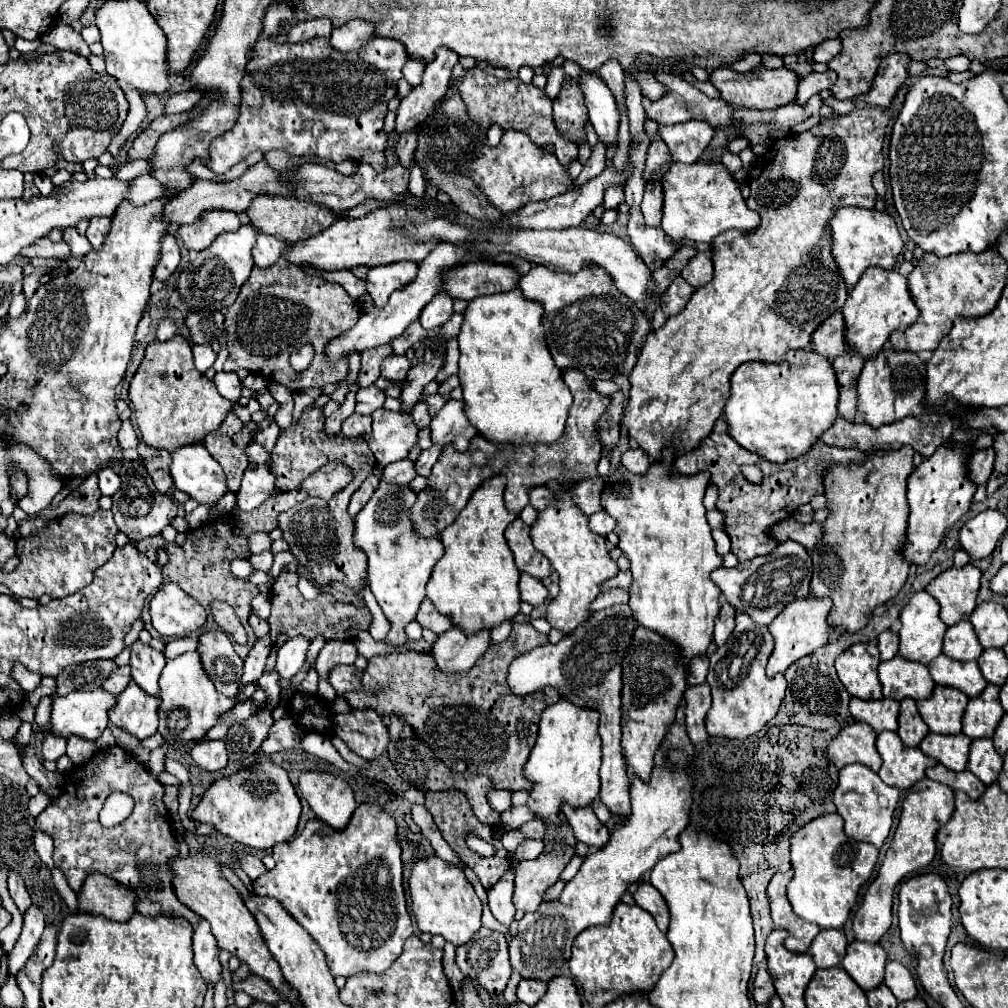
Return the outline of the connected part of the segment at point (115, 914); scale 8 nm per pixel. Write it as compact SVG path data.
M92 873L88 881L84 881L84 889L78 893L78 911L102 915L112 921L128 921L134 913L136 895L126 887L118 885L110 877L100 873Z

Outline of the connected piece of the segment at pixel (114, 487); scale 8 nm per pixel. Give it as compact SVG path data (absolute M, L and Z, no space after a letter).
M100 469L98 471L98 485L102 495L114 495L120 487L120 479L112 469Z

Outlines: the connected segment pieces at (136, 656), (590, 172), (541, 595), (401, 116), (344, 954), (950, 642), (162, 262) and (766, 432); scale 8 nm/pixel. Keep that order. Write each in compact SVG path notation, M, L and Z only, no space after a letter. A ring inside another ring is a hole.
M140 641L132 645L132 657L130 657L132 679L138 683L138 687L142 687L146 693L154 697L160 695L158 679L164 665L166 665L166 659L160 651L154 651L150 645L142 645Z
M598 141L594 147L592 147L592 155L590 159L586 161L582 173L578 175L576 183L574 185L582 185L582 181L588 181L592 177L596 177L598 173L602 173L606 169L606 145L602 141Z
M522 573L518 587L520 587L520 599L530 605L540 605L548 597L546 587L538 579L528 577L528 573Z
M440 47L436 51L434 61L430 61L422 73L422 83L418 87L412 87L412 91L400 101L398 117L396 117L396 131L410 131L418 125L418 121L424 121L434 103L440 101L450 85L450 67L458 63L458 53L452 49Z
M360 803L344 829L332 829L320 819L310 819L302 835L272 849L276 867L254 881L256 895L276 899L290 917L314 937L326 953L326 961L334 977L384 973L392 961L402 955L402 945L412 935L412 921L402 887L402 847L396 831L396 819L374 803Z
M960 621L946 629L944 655L956 661L972 661L978 659L980 653L982 653L982 645L978 643L970 621Z
M166 235L162 239L162 249L160 249L160 255L158 255L158 263L154 267L154 279L166 281L176 271L178 263L180 263L180 249L178 249L176 237Z
M806 349L790 351L781 361L748 361L736 369L724 419L736 443L772 463L784 463L804 455L820 433L832 427L838 417L838 395L836 373L826 357Z

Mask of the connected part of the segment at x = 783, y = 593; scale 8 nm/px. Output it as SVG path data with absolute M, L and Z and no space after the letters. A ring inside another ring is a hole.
M796 541L780 543L772 553L756 557L740 567L720 567L712 571L712 581L722 589L724 597L736 611L748 613L758 625L770 625L772 619L790 603L792 599L802 599L810 593L812 559L806 549Z

